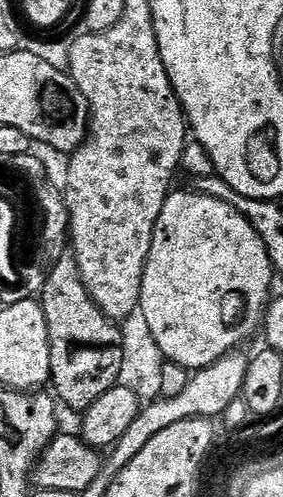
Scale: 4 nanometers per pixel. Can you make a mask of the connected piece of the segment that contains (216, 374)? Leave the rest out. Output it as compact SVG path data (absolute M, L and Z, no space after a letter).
M237 351L231 352L225 357L218 359L212 365L204 367L198 372L195 372L184 387L180 395L176 395L174 398L157 398L158 401L146 406L146 404L139 410L136 420L132 421L132 426L128 429L125 435L118 439L114 447L109 452L109 459L107 457L104 471L107 476L113 477L127 467L129 461L136 457L140 450L144 449L144 445L148 443L156 435L156 433L162 432L168 427L168 425L174 425L184 419L192 418L219 418L223 416L225 409L230 405L231 401L241 396L244 377L247 376L247 365L249 363L249 356L244 355L244 352Z

